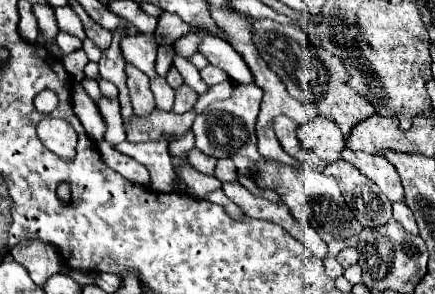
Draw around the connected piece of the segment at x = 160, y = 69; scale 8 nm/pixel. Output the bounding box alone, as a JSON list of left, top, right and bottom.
[155,45,173,77]

